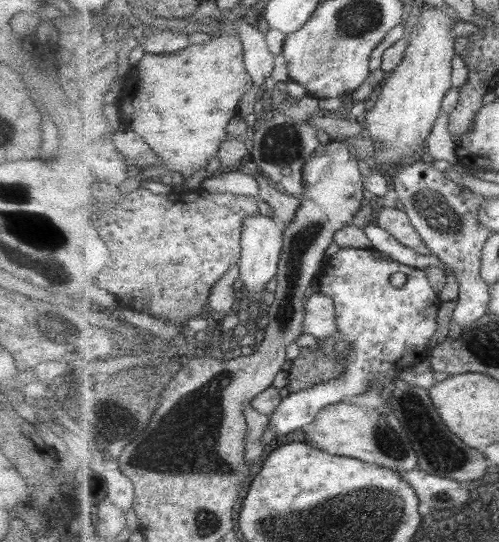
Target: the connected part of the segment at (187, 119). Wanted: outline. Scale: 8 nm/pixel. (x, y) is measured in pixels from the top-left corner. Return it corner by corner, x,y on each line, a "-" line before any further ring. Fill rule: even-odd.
214,33
207,44
192,44
185,50
176,53
145,53
134,73
138,91
132,101
132,88
128,86
128,94
124,100
124,108
120,108
120,130
133,129
141,134
150,146
161,156
158,173
178,171
185,179
196,172
207,169
210,160
218,157
222,145
229,139
230,123
240,117
242,98
254,90
254,80
246,68
244,44
240,36
222,36

